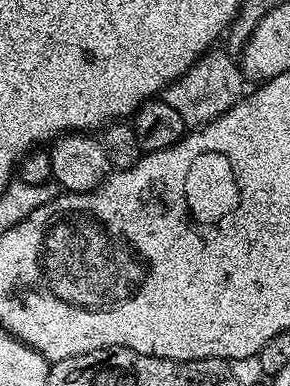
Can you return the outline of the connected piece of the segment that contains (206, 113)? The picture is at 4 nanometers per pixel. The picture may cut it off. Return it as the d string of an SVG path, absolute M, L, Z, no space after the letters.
M217 49L206 50L186 74L169 83L163 91L165 102L183 116L186 127L206 126L211 120L223 116L222 111L228 104L247 90L247 79L241 73L240 65L224 49Z

